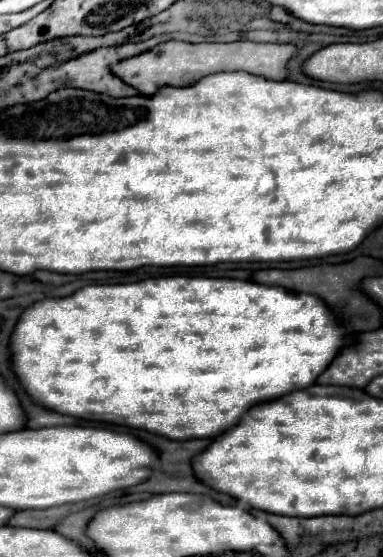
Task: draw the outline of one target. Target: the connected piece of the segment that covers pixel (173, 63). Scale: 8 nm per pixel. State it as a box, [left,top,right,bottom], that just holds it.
[112,41,298,95]

